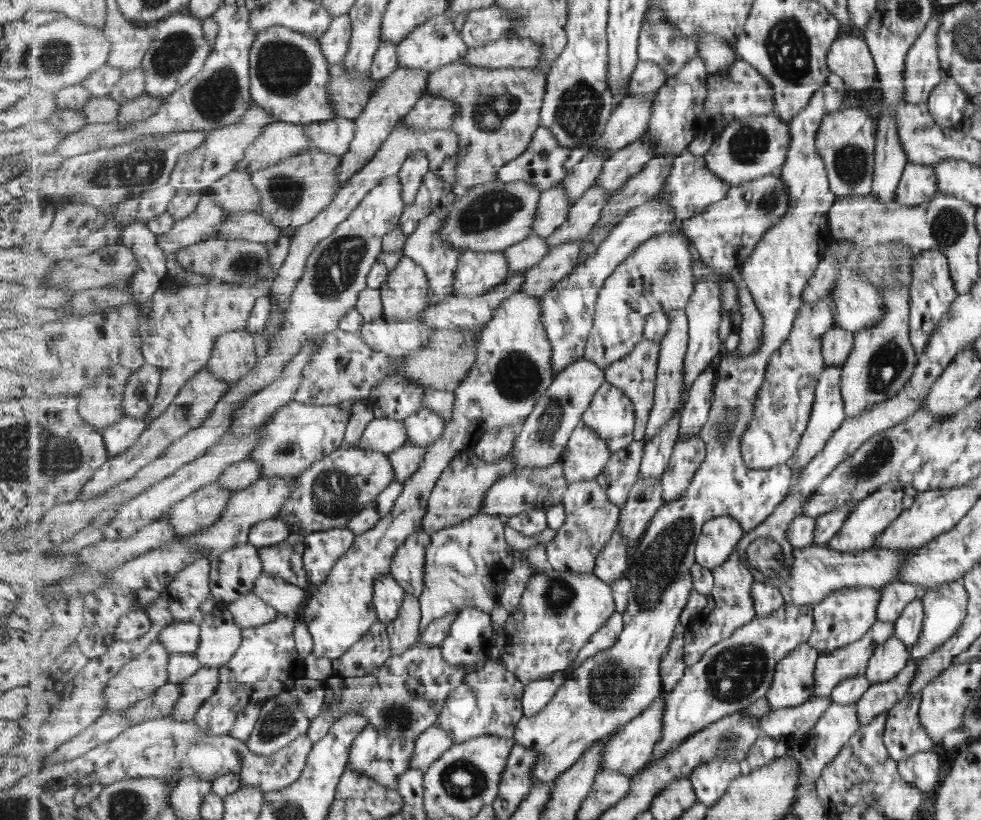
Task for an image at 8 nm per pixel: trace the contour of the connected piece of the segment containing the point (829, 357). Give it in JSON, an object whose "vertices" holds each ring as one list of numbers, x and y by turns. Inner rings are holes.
{"vertices":[[834,326,824,333,822,351,828,366,843,366,852,354,855,344,854,332]]}

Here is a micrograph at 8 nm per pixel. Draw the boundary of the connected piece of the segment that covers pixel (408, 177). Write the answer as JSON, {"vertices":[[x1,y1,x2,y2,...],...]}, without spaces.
{"vertices":[[415,150,407,157,401,168,399,179,403,185,403,201,406,205,415,203,423,179,431,170,431,162,425,150]]}

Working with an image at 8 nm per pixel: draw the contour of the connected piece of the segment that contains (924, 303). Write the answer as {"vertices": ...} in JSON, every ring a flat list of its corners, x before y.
{"vertices":[[915,251,912,257,911,282,909,293,909,341,916,351,921,354,928,343,933,327,941,321,941,315,949,311,951,303,958,296,948,271,946,258,939,251]]}

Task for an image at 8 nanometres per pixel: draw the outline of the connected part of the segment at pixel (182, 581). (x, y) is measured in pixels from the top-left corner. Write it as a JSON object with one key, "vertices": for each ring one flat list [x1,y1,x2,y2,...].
{"vertices":[[207,556,190,562,165,592,175,621,194,622,202,617,200,606,212,596,210,559]]}

